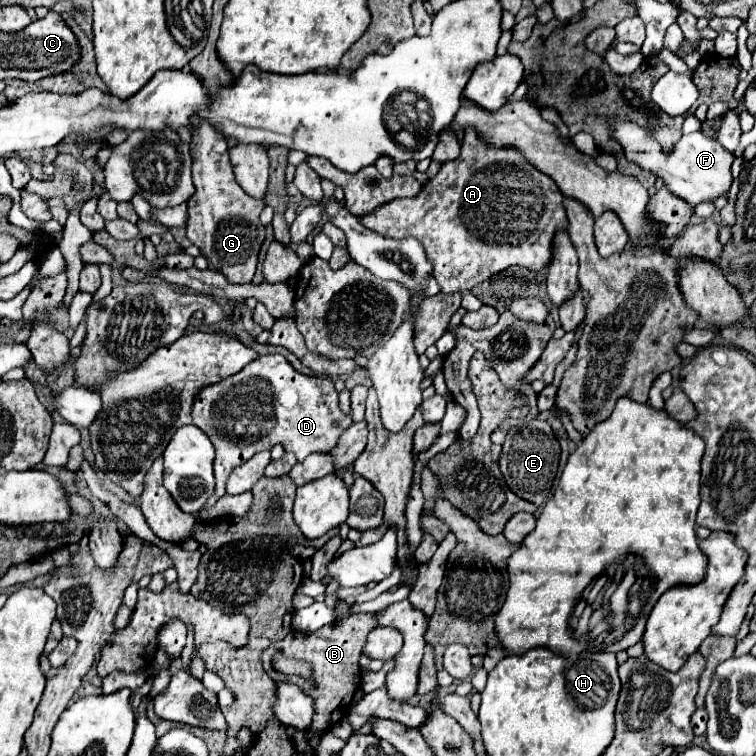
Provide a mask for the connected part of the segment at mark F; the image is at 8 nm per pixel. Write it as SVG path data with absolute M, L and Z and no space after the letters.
M608 119L608 125L612 127L614 141L624 149L624 155L640 165L642 169L650 171L658 179L664 181L668 191L684 201L688 205L698 205L702 201L714 201L718 195L726 193L732 185L732 161L734 155L724 149L716 139L708 139L702 135L702 131L682 135L676 145L672 145L670 151L664 151L662 145L654 139L650 131L646 131L642 125L636 125L634 121L624 119Z

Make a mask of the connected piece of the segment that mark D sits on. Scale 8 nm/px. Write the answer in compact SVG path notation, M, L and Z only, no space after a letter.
M278 353L258 357L240 373L202 389L196 395L192 419L216 449L216 491L206 507L226 493L228 475L256 453L282 443L298 461L304 461L312 453L328 453L338 443L342 431L352 425L352 417L342 413L338 405L338 391L332 379L302 375Z

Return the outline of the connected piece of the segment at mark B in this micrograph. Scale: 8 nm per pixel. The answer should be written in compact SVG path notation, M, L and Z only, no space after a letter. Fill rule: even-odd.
M360 613L360 615L352 615L340 621L334 621L334 625L324 625L322 629L314 631L314 633L300 633L300 631L290 631L286 639L278 641L275 647L267 648L262 656L261 661L267 674L274 681L286 681L296 683L306 695L310 695L314 699L314 717L312 717L312 725L308 727L308 733L316 733L322 735L324 731L328 731L332 725L336 725L350 709L350 701L354 697L354 693L360 687L360 651L364 647L366 635L376 627L374 615L372 613ZM276 653L284 653L290 657L298 657L304 661L310 661L314 667L314 677L316 677L316 685L312 687L308 681L304 681L302 677L295 675L284 675L276 671L271 664L272 657Z

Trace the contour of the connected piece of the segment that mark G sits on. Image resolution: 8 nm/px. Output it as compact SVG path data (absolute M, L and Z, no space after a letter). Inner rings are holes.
M200 125L200 131L196 129L196 133L192 133L190 151L194 159L192 177L196 193L188 201L186 237L208 259L208 267L218 269L230 283L250 283L256 273L260 245L266 239L266 227L260 223L260 213L266 205L246 195L236 183L228 159L228 143L212 125Z

